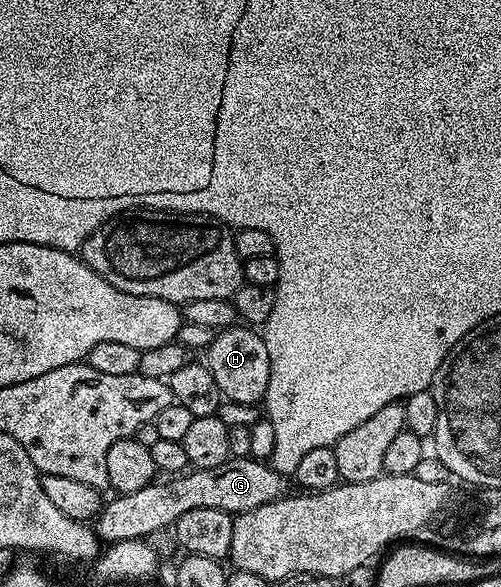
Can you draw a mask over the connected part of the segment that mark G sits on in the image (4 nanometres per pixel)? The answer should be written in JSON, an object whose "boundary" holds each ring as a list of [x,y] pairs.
{"boundary":[[[253,458],[226,459],[221,465],[213,469],[191,469],[181,475],[164,478],[145,485],[145,489],[137,489],[137,493],[128,495],[116,494],[115,499],[108,498],[103,505],[103,512],[94,520],[95,532],[104,540],[109,539],[112,544],[121,541],[133,541],[134,539],[146,540],[147,535],[155,535],[158,531],[174,528],[177,517],[189,513],[189,509],[221,509],[231,512],[232,516],[241,514],[242,511],[257,509],[261,505],[269,505],[269,501],[277,501],[288,494],[288,480],[282,473],[275,470],[270,462]]]}

